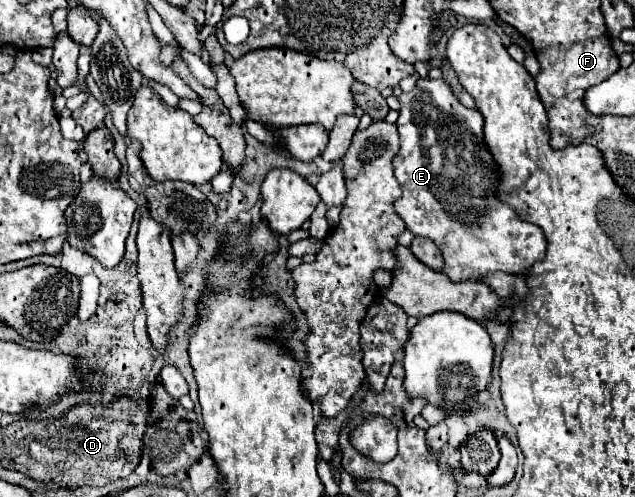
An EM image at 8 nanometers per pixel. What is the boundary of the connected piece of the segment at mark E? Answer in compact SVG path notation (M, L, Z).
M418 79L416 81L416 87L410 91L410 93L402 93L400 95L400 117L396 121L396 127L400 131L400 151L396 153L396 157L392 159L392 165L394 165L394 171L396 171L396 179L402 187L402 197L394 203L396 207L396 213L398 217L406 223L406 229L412 231L416 237L426 237L426 239L432 239L438 249L442 251L444 255L444 269L442 273L446 273L450 277L450 281L480 281L482 277L486 277L488 273L494 273L494 271L506 271L506 273L514 273L514 275L526 275L534 263L542 261L544 259L544 253L546 253L546 237L544 237L544 231L538 227L538 225L532 225L528 221L524 221L516 209L512 209L508 203L504 203L498 195L498 185L500 185L500 169L488 149L488 145L484 143L484 117L474 111L474 109L466 109L464 105L460 105L460 101L454 97L452 89L444 83L444 79Z

